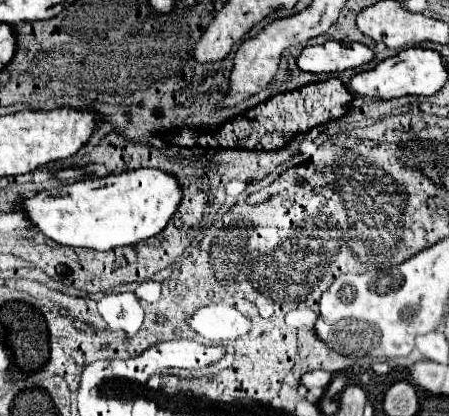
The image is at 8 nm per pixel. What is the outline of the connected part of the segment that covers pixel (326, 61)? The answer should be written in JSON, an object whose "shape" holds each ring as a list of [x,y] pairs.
{"shape":[[[327,40],[319,46],[305,46],[297,58],[297,66],[305,72],[339,72],[357,68],[375,58],[375,52],[359,42]]]}

